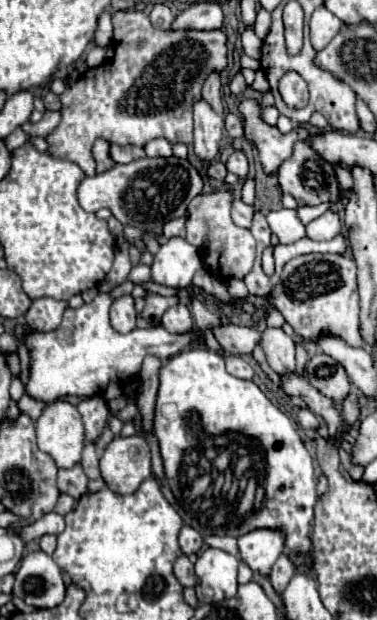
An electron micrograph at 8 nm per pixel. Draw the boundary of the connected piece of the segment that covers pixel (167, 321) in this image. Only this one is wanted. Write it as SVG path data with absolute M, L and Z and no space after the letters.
M178 303L164 313L164 317L160 319L160 325L166 327L170 333L188 333L194 327L194 321L192 321L190 309Z

